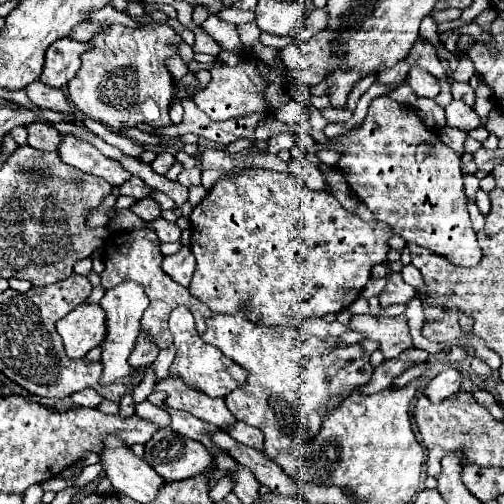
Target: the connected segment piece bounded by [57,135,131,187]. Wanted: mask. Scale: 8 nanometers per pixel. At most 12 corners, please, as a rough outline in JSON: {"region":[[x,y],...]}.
{"region":[[73,135],[61,137],[61,161],[113,187],[131,179],[117,159]]}

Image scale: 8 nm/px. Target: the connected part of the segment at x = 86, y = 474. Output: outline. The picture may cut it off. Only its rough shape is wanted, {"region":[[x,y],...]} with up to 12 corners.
{"region":[[101,461],[85,466],[72,485],[78,489],[94,480],[102,471]]}

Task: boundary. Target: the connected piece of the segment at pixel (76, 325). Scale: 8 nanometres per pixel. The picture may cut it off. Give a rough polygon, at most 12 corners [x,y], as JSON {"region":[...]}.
{"region":[[99,305],[75,307],[57,321],[69,359],[83,357],[105,335]]}

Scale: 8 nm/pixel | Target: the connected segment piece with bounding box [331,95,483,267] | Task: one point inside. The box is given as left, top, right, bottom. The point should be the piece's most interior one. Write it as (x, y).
(425, 203)

